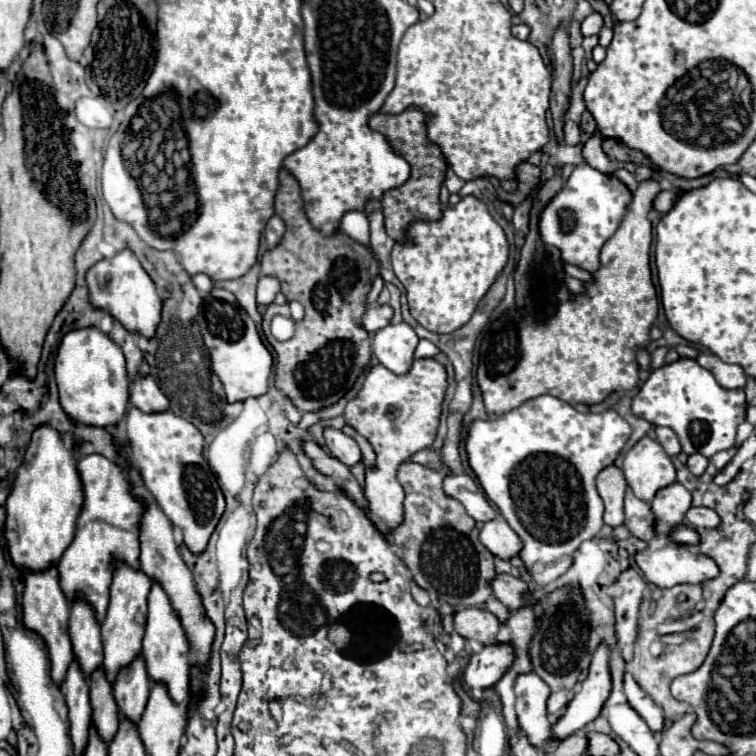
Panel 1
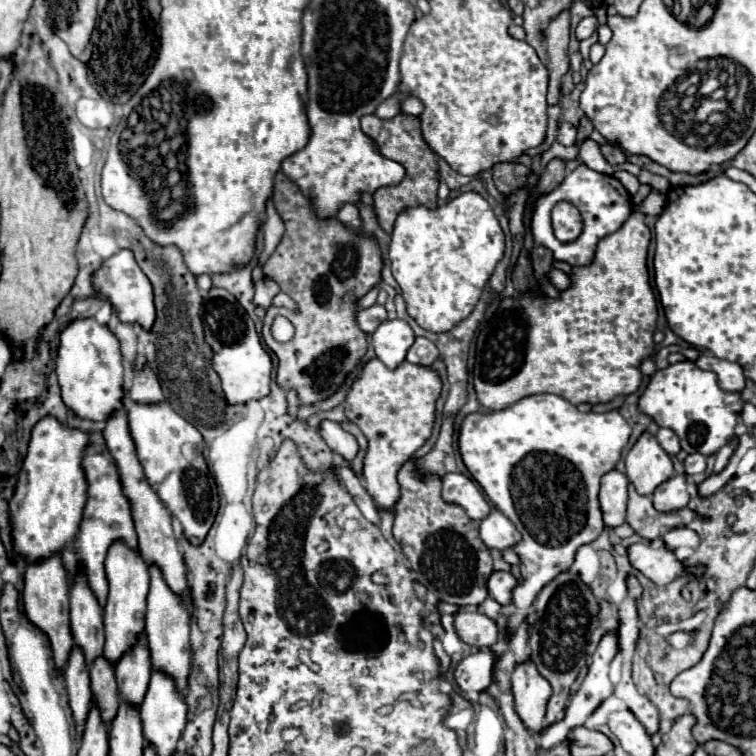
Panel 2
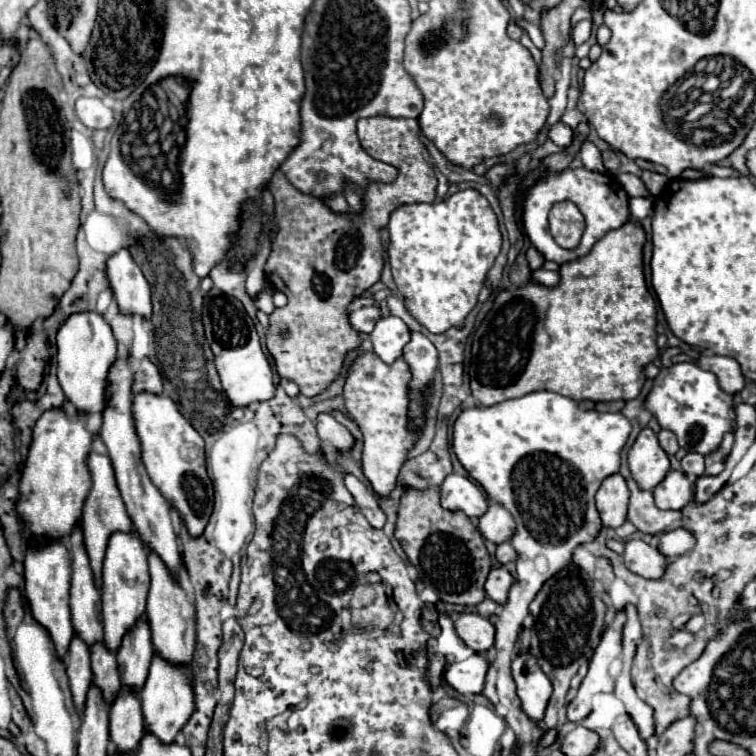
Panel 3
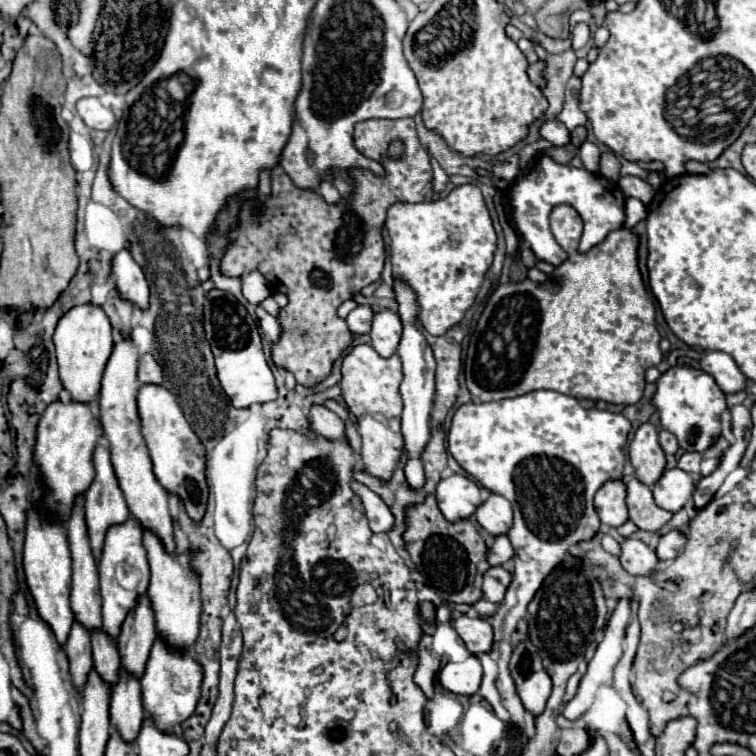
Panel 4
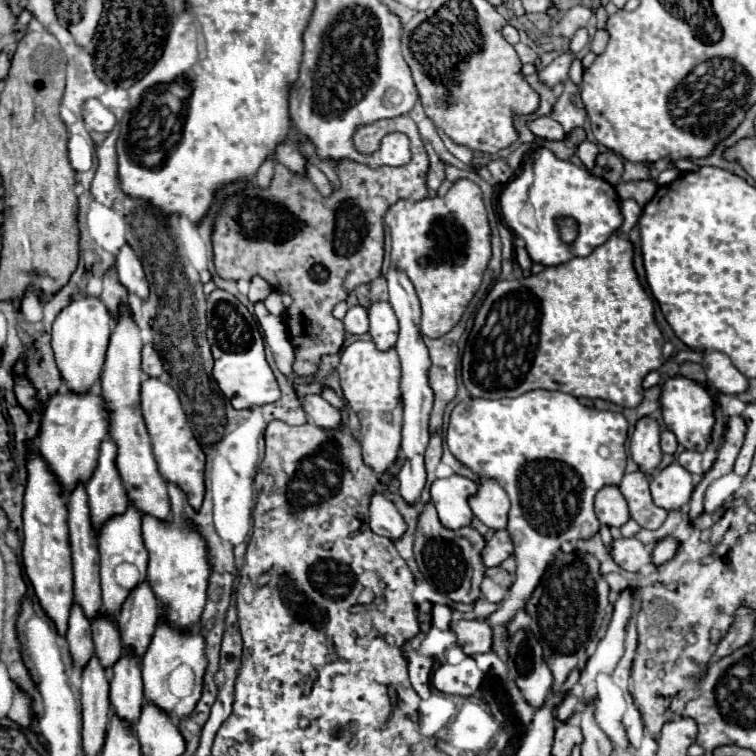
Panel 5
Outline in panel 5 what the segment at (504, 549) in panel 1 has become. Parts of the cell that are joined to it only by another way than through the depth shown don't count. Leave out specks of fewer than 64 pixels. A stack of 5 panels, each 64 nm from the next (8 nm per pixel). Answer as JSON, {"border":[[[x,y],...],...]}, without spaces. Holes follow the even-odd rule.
{"border":[[[492,480],[478,486],[478,494],[470,498],[470,508],[474,516],[492,530],[504,530],[508,526],[510,500],[506,492]]]}

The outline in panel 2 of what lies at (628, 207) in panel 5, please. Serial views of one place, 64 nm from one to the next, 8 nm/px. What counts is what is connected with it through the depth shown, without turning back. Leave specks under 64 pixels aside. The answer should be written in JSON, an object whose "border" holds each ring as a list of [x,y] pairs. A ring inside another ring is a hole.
{"border":[[[652,192],[642,204],[640,204],[640,212],[644,214],[652,214],[658,216],[666,206],[666,194],[664,192]]]}

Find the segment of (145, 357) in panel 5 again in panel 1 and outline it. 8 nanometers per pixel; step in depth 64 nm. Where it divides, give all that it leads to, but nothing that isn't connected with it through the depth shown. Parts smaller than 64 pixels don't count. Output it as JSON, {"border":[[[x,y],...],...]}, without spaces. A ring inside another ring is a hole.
{"border":[[[152,376],[140,378],[132,384],[132,394],[130,402],[140,408],[142,412],[166,412],[168,410],[168,398],[162,394],[158,384],[154,382]]]}

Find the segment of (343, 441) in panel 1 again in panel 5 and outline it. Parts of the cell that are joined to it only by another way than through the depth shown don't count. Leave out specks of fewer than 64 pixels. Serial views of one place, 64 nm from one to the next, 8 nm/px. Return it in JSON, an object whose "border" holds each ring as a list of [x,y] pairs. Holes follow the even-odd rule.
{"border":[[[306,396],[302,406],[308,414],[308,422],[322,428],[322,430],[338,430],[342,416],[336,408],[332,408],[322,396]]]}

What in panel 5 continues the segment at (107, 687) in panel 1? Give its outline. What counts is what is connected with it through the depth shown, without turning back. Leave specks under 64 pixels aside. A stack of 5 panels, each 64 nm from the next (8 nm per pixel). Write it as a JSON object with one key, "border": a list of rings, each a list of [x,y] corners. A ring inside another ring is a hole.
{"border":[[[104,614],[96,620],[92,620],[92,640],[94,640],[96,658],[100,660],[100,664],[106,670],[112,668],[122,656],[120,634],[116,630],[114,620],[108,620]]]}

